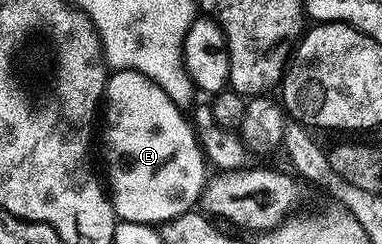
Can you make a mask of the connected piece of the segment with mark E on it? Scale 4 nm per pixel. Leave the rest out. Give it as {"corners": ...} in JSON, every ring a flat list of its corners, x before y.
{"corners":[[136,70,111,71,106,77,104,103,100,108,100,128,101,124,102,140,107,148,105,179,110,203,119,221,161,226,199,203,208,179,208,161,187,113,175,106,172,98,168,98,152,78,144,78,144,74]]}

